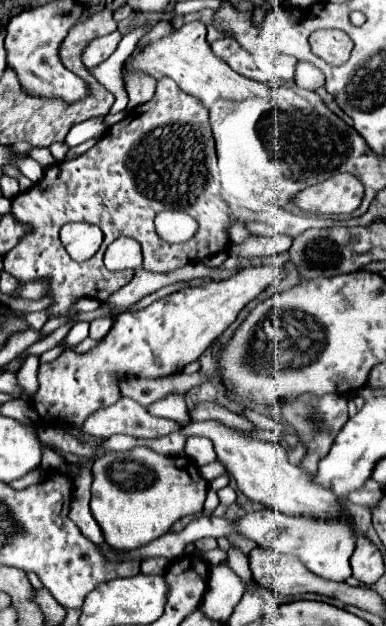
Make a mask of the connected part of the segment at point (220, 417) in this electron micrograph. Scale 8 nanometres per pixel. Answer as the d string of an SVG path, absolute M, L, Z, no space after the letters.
M204 402L200 406L196 406L192 412L190 412L192 420L218 420L220 424L226 424L228 428L236 428L236 430L256 430L256 426L246 420L244 416L238 416L218 404L210 404L210 402Z

